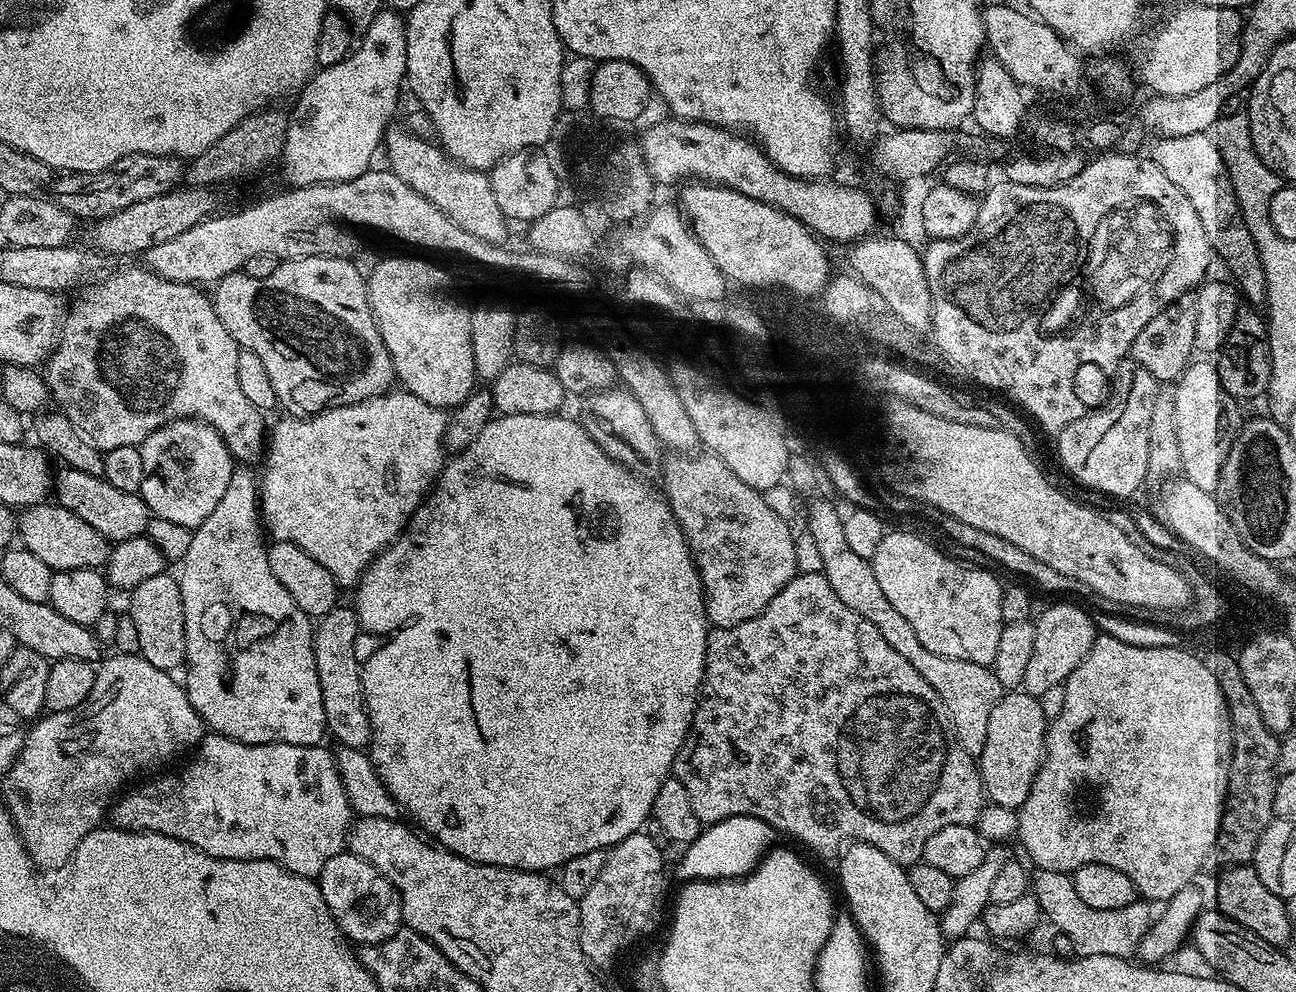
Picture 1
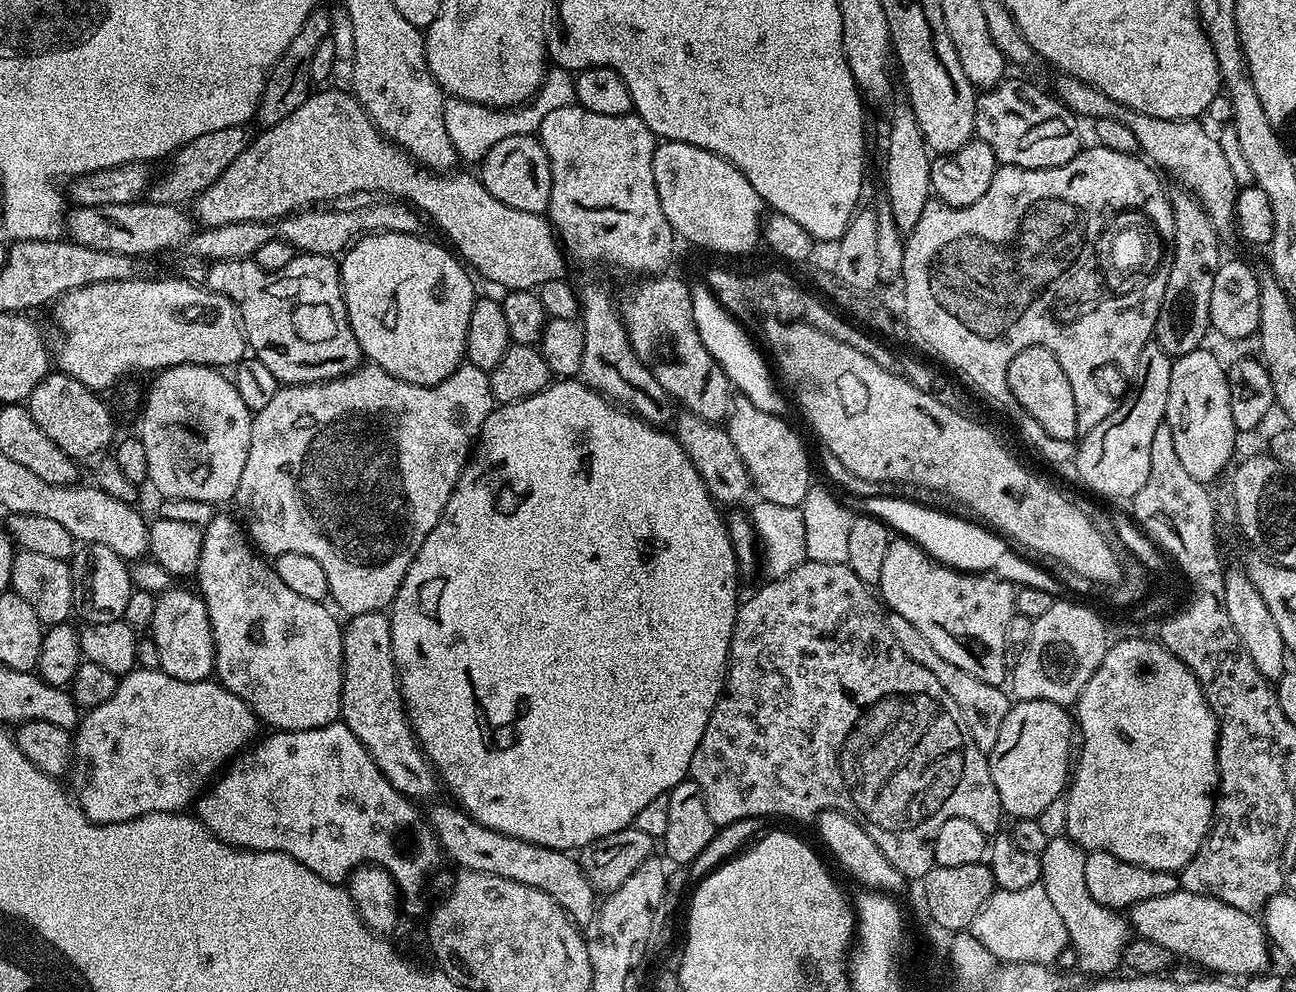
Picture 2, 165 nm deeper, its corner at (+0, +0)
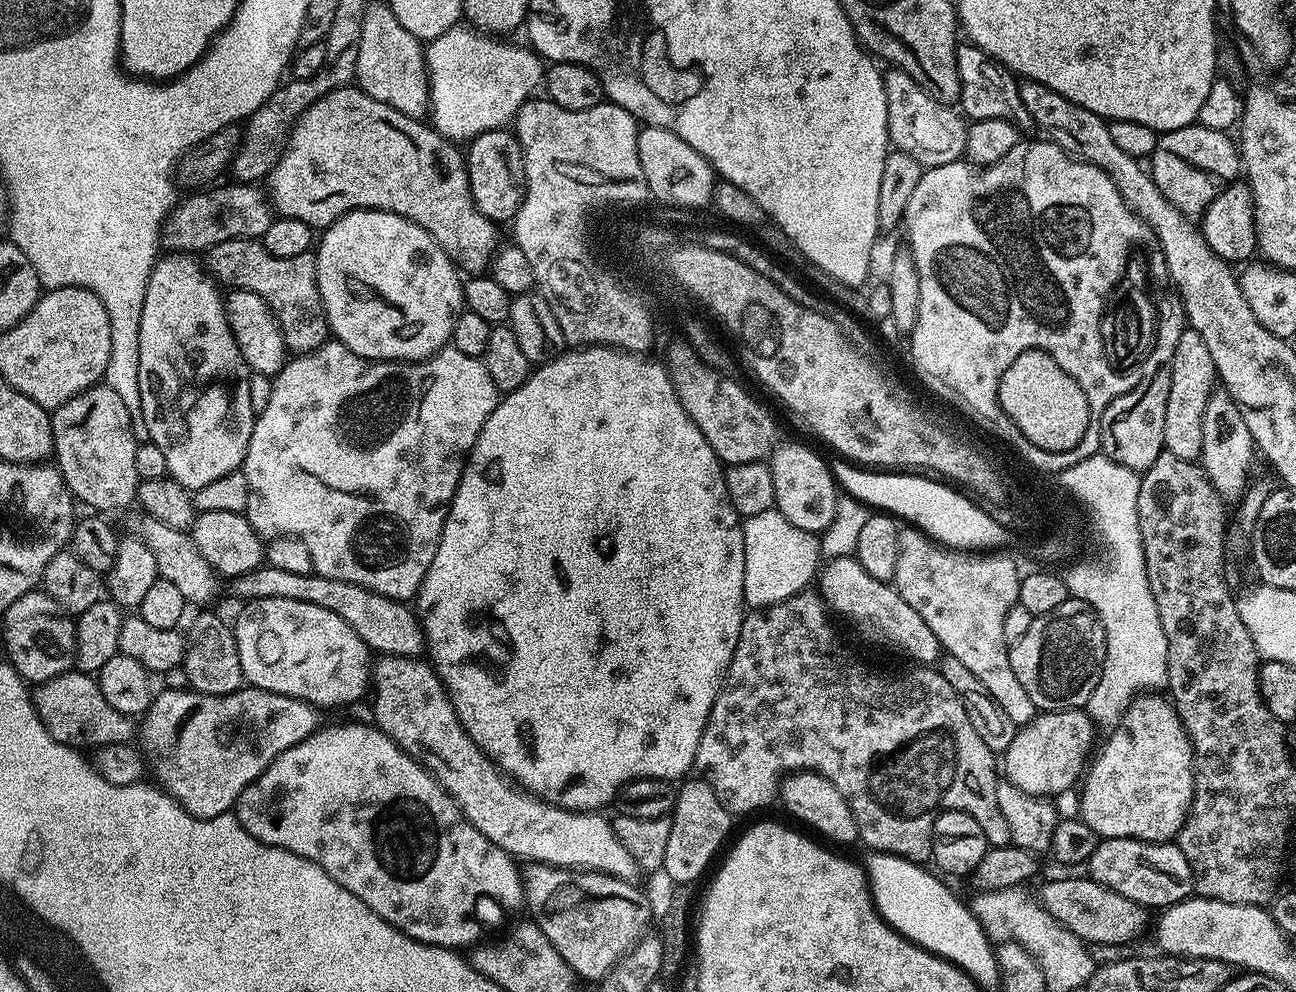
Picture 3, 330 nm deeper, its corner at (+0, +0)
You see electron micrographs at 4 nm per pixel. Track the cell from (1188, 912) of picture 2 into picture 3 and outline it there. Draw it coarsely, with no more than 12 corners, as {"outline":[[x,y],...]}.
{"outline":[[1090,878],[1052,880],[1049,914],[1088,946],[1136,942],[1149,909]]}

